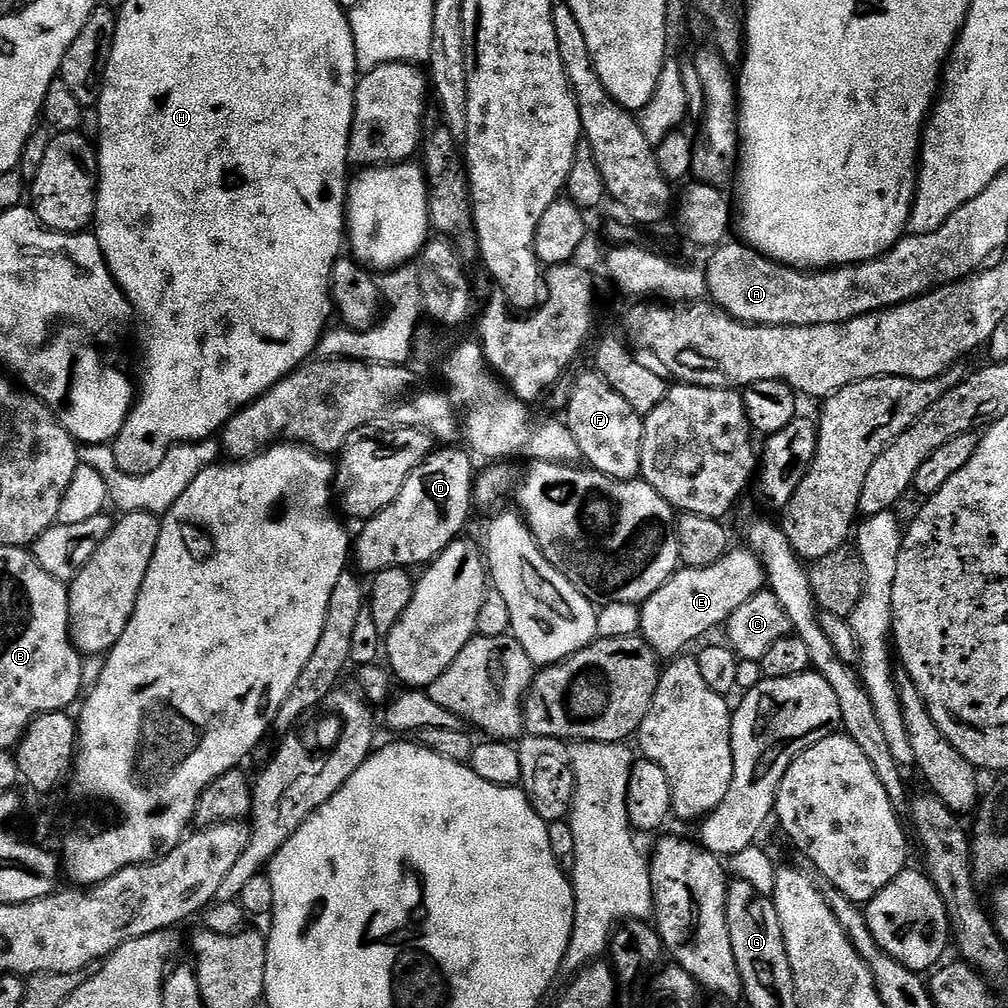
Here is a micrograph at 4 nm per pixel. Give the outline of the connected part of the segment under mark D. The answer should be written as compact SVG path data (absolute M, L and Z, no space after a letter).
M440 446L429 454L423 464L418 465L414 474L406 478L406 486L378 514L363 521L360 537L354 540L354 564L361 573L375 574L387 568L415 569L415 564L424 566L433 558L441 556L461 535L460 532L468 524L468 515L474 509L474 471L472 472L473 457L460 446Z

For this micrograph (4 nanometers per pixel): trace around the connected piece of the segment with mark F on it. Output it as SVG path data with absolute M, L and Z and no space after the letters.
M595 370L584 372L576 380L576 385L571 385L566 405L566 423L568 429L578 438L578 450L583 463L595 472L606 474L615 480L635 480L640 474L640 451L642 450L642 430L644 421L634 410L634 406L626 403L626 398L621 398L603 380Z

